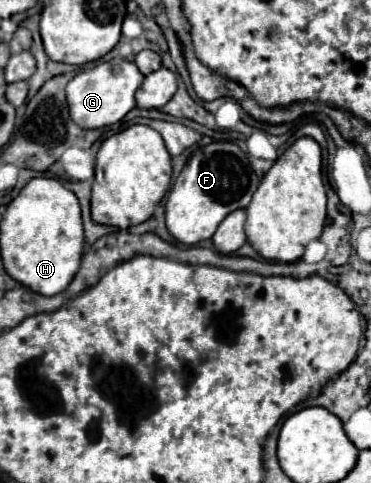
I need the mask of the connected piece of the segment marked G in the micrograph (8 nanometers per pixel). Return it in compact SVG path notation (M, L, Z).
M112 59L110 63L98 63L92 69L78 73L66 87L66 99L70 117L84 129L98 129L120 121L130 109L136 107L134 93L142 85L144 75L138 67L126 59Z

